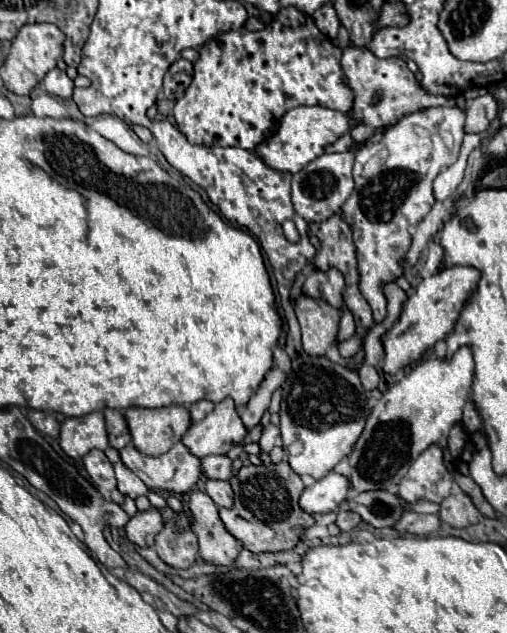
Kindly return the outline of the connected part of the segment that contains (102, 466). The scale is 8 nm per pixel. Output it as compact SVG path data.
M89 451L83 457L83 465L87 469L87 473L91 475L91 481L101 489L101 491L113 491L117 487L115 481L115 473L113 473L113 465L109 463L109 459L105 457L103 451Z

